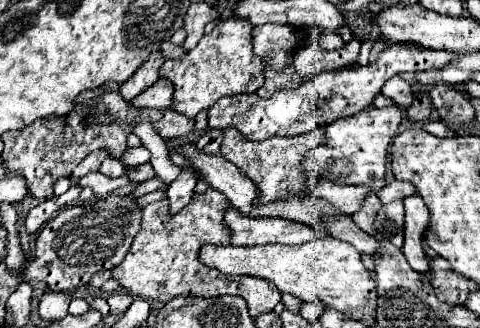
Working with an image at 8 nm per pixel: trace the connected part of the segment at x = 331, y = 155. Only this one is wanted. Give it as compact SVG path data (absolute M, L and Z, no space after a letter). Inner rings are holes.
M398 106L388 108L366 108L356 116L340 118L326 126L322 144L306 154L302 160L302 170L308 178L308 188L314 190L318 180L330 180L336 184L370 184L376 178L384 178L388 148L398 134L402 124L402 110Z

